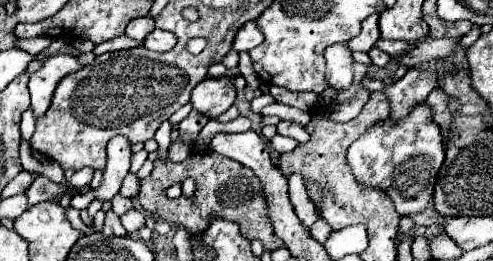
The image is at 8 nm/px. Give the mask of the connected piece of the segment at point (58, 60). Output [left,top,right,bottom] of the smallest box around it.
[28,54,82,118]

